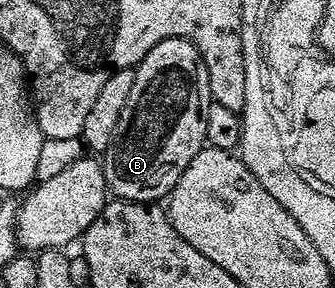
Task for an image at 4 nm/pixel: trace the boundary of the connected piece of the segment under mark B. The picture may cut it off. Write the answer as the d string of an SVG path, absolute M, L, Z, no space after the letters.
M185 37L162 38L141 59L139 65L135 66L135 70L130 99L126 99L126 107L122 107L122 119L118 119L118 127L110 147L102 154L104 182L108 184L113 198L156 203L167 198L178 183L182 171L190 167L190 159L194 159L194 155L198 155L205 148L208 139L206 115L213 100L200 53Z

